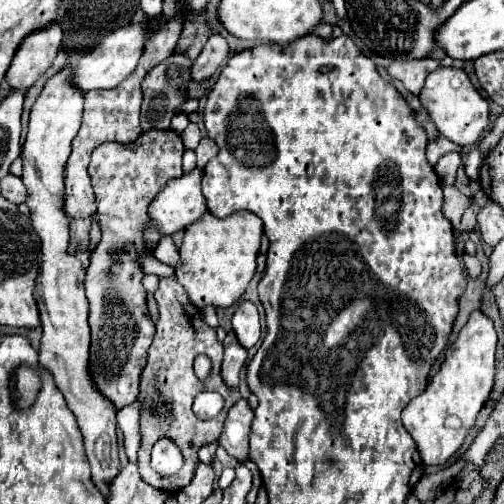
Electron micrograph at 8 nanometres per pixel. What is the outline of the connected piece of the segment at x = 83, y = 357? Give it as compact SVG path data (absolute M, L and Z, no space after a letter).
M65 66L61 72L51 76L31 108L29 132L23 144L23 180L29 192L27 206L31 210L33 228L41 238L43 262L35 284L35 300L41 314L43 338L39 360L51 370L57 388L73 410L77 424L83 432L85 452L91 464L91 478L99 492L109 498L109 484L119 472L119 444L117 444L117 410L97 390L95 380L89 372L89 324L87 324L87 298L83 288L85 270L81 262L67 254L69 246L69 218L61 208L63 192L63 168L71 152L71 140L81 126L83 116L83 92L73 84L73 68Z

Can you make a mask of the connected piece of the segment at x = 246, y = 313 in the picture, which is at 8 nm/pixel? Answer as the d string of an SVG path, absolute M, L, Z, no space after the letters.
M241 302L239 308L233 314L233 330L241 342L241 346L251 348L257 344L261 336L261 324L259 324L259 312L253 302Z

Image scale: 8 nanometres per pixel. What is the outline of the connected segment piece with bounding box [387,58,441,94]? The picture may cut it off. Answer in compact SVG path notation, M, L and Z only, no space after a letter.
M425 58L425 60L407 60L407 62L393 62L387 72L389 76L393 76L395 80L401 80L403 86L411 92L411 94L419 94L423 88L423 82L427 78L429 72L441 68L441 60L433 60L433 58Z

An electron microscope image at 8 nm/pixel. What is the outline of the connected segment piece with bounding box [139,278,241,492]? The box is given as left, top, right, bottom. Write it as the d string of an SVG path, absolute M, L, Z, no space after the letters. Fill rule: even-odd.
M161 278L159 290L155 292L155 300L159 304L161 318L157 322L157 332L155 332L153 344L149 348L149 358L147 358L147 366L145 366L145 372L141 376L141 388L139 388L141 390L139 398L145 404L143 418L141 418L139 472L141 472L143 480L147 484L151 484L153 488L177 492L177 490L185 488L193 478L193 464L197 464L197 460L199 460L197 458L197 448L201 444L219 442L221 428L223 428L223 422L227 418L227 410L241 398L241 394L239 394L237 388L235 390L227 388L225 382L221 380L219 368L221 368L221 362L223 362L223 346L217 340L215 330L209 328L203 322L201 310L197 310L197 308L193 308L193 304L189 304L189 300L185 296L185 290L177 284L175 278ZM199 354L209 356L211 362L213 362L213 374L205 382L201 382L195 376L195 370L193 370L193 360ZM205 390L219 392L225 400L225 406L219 412L219 416L213 418L213 420L207 420L207 422L199 420L193 414L193 400L195 400L197 394L201 394ZM159 436L173 438L181 446L183 456L185 456L185 466L181 468L181 472L177 472L169 478L157 476L149 466L149 454L151 454L151 448L153 448L153 444Z

